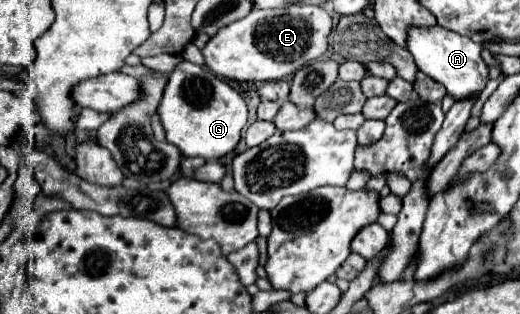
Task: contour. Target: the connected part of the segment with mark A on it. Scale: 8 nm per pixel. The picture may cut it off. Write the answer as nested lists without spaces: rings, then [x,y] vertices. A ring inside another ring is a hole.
[[[409,27],[407,31],[407,51],[413,55],[419,71],[441,83],[449,95],[455,99],[471,97],[485,89],[487,85],[487,63],[481,57],[481,45],[469,41],[445,27]]]

